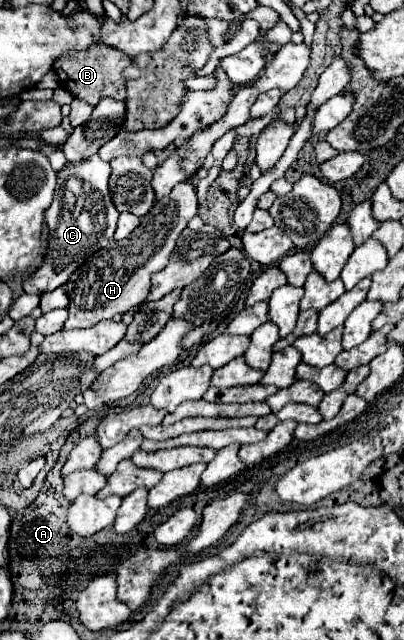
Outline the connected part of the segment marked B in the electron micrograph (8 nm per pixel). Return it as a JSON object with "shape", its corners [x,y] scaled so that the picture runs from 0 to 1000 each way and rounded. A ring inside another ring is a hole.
{"shape":[[[243,64],[243,70],[223,70],[223,77],[163,83],[163,89],[134,95],[129,108],[158,139],[168,139],[183,152],[208,155],[228,167],[238,167],[252,152],[312,158],[312,123],[302,120],[302,114],[322,98],[327,92],[312,89],[312,83],[302,83],[297,77],[272,77],[272,70],[252,70],[252,64]]]}

